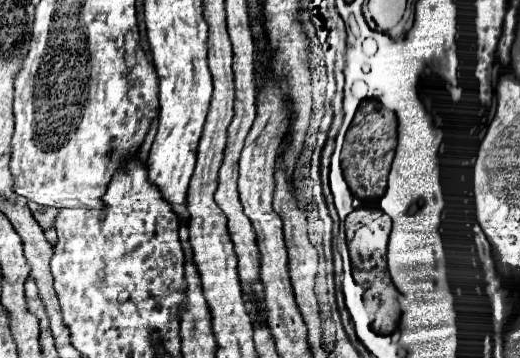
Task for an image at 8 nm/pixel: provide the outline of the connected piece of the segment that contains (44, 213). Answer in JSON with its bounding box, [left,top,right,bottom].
[29,203,57,229]

